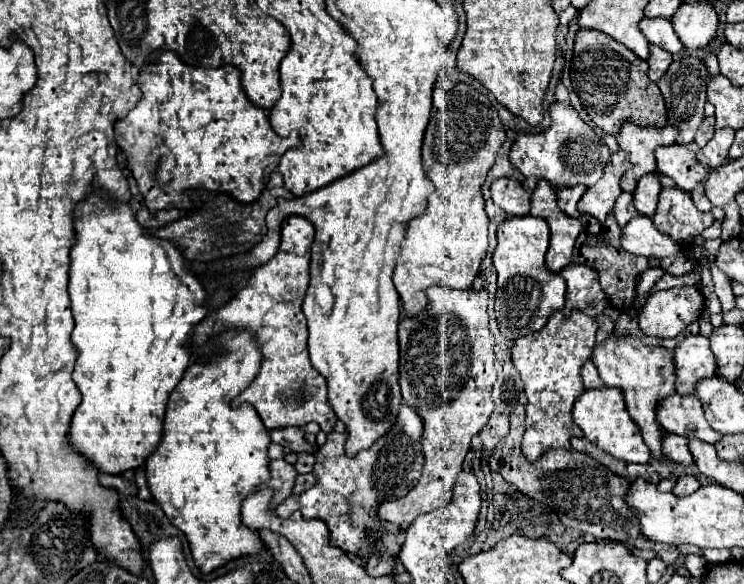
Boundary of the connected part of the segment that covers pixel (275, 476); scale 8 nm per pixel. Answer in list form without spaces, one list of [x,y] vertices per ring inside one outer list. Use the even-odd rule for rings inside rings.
[[[273,459],[271,465],[269,465],[269,469],[271,469],[271,479],[263,487],[275,489],[277,497],[273,497],[273,505],[279,505],[291,493],[293,485],[295,485],[297,471],[285,459]]]

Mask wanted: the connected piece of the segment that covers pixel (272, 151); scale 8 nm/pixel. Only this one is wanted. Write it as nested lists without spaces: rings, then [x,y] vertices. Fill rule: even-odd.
[[[169,51],[151,53],[149,63],[139,73],[143,99],[135,109],[131,109],[123,119],[115,123],[115,139],[119,149],[129,159],[129,169],[139,185],[149,211],[159,211],[167,207],[189,209],[191,201],[185,189],[205,187],[213,193],[229,193],[243,203],[255,201],[271,171],[277,169],[279,157],[293,145],[299,145],[299,137],[283,139],[277,137],[269,125],[267,111],[249,101],[243,85],[240,71],[233,65],[224,65],[217,69],[201,69],[183,63],[177,55]]]

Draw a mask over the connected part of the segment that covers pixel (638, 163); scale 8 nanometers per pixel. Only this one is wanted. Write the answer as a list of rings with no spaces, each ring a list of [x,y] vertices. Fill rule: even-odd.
[[[625,123],[617,135],[619,147],[627,153],[629,161],[633,163],[633,169],[625,175],[627,177],[627,189],[633,193],[636,181],[645,173],[653,173],[657,169],[655,165],[655,149],[661,145],[673,145],[677,137],[677,129],[671,125],[667,127],[637,127],[633,123]],[[632,185],[632,187],[631,187]]]

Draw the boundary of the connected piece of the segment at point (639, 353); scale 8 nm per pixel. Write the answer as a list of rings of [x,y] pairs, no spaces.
[[[609,337],[605,343],[595,345],[591,361],[595,363],[595,367],[599,371],[599,377],[603,379],[603,383],[607,387],[621,387],[623,389],[627,411],[633,417],[633,421],[641,427],[643,441],[651,449],[653,459],[667,461],[667,457],[661,451],[661,441],[665,437],[665,431],[657,423],[655,415],[657,415],[659,401],[669,397],[669,395],[675,395],[677,377],[675,377],[673,353],[665,347],[649,347],[649,345],[641,343],[639,339]]]

